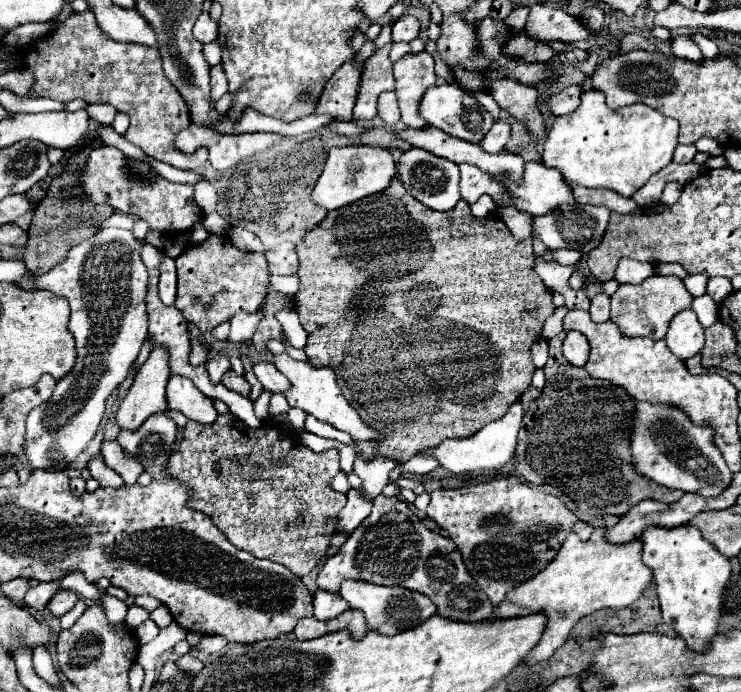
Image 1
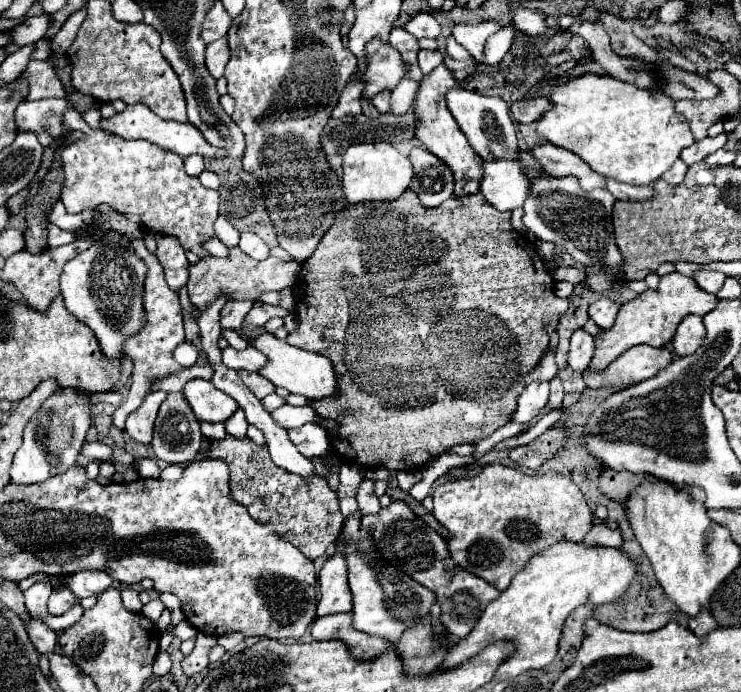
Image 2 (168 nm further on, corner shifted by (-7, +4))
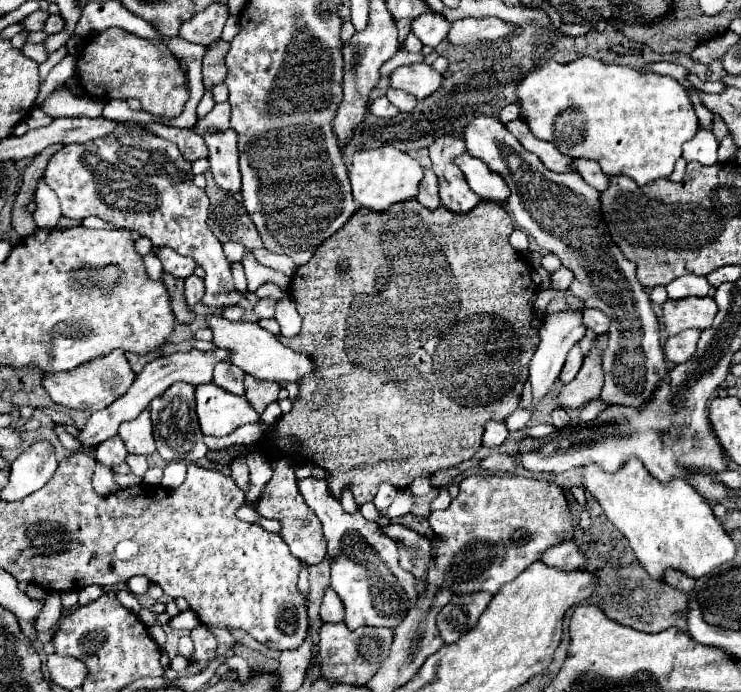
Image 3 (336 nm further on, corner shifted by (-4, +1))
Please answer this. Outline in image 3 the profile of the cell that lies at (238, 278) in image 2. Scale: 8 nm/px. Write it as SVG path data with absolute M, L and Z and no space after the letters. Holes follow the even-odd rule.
M191 275L185 279L185 301L187 305L195 305L203 299L205 287L203 287L203 279L197 275Z

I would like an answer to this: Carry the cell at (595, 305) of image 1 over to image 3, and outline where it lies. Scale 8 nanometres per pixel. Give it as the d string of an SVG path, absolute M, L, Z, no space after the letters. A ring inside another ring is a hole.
M583 309L583 321L597 335L603 335L609 331L609 317L597 309Z

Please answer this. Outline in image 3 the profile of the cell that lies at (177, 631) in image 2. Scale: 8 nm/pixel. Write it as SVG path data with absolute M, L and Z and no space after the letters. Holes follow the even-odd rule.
M199 627L191 631L191 639L195 643L197 649L197 657L201 657L201 661L197 661L199 667L207 667L211 659L217 657L217 637L213 635L213 631L209 627Z

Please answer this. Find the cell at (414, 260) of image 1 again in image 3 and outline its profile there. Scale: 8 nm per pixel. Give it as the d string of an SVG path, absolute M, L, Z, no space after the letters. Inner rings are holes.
M419 201L395 203L385 213L361 207L349 219L349 223L345 223L345 227L341 227L341 231L333 235L333 239L327 239L325 243L321 243L321 247L317 247L313 259L309 259L307 265L299 267L291 279L289 297L295 301L303 325L297 335L279 335L277 339L299 353L307 353L317 363L317 371L301 379L297 399L293 401L293 409L279 417L279 421L263 437L263 445L259 445L259 449L269 459L285 457L293 459L295 465L315 463L323 467L327 471L329 493L335 499L339 499L341 491L349 487L357 505L373 501L381 483L391 483L397 489L405 489L417 477L431 477L439 469L449 469L465 459L471 459L481 447L485 423L491 419L503 421L519 407L521 391L529 375L529 361L539 343L539 335L531 327L531 319L535 313L531 307L531 297L539 291L539 287L531 279L531 265L527 265L525 257L511 247L511 231L513 219L501 205L493 201L481 201L481 205L477 205L465 215L455 215L445 207L429 211Z

